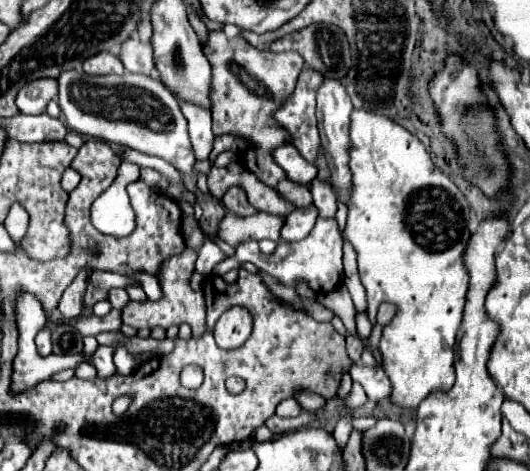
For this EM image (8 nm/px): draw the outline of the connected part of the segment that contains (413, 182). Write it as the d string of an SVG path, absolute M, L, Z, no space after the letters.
M355 109L351 113L351 161L353 193L345 235L353 243L359 261L359 277L367 291L367 315L375 323L381 301L397 305L397 315L383 327L381 355L383 369L393 383L391 399L401 407L417 407L431 391L453 385L455 335L461 325L465 295L469 289L469 271L465 271L463 253L469 243L469 203L457 185L441 173L423 143L395 121Z

